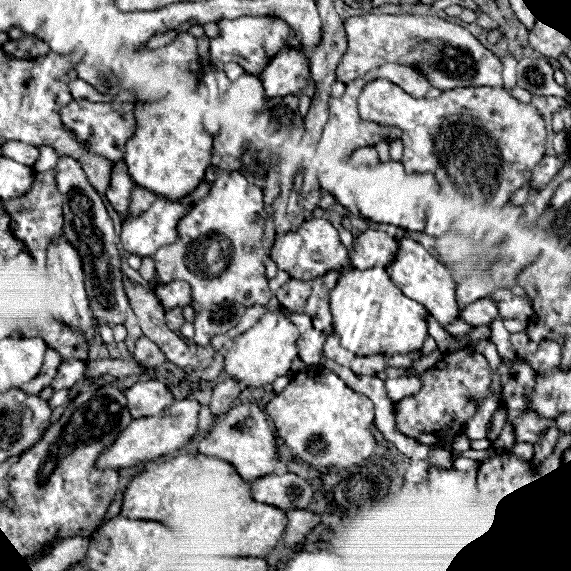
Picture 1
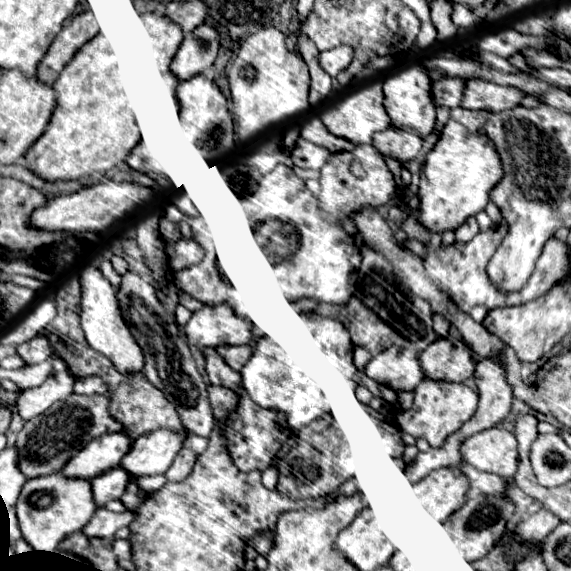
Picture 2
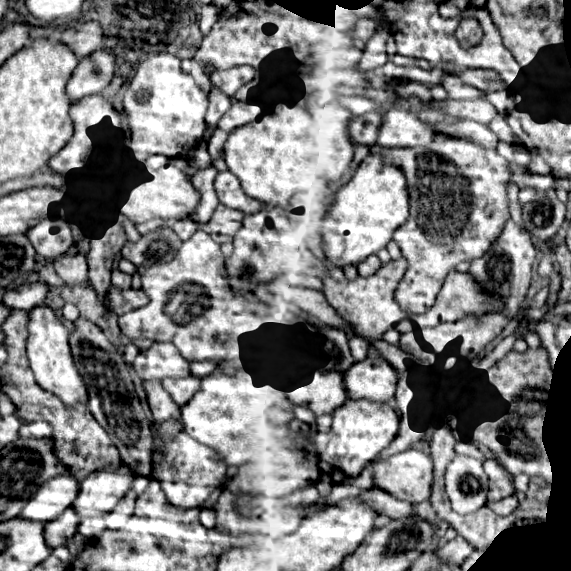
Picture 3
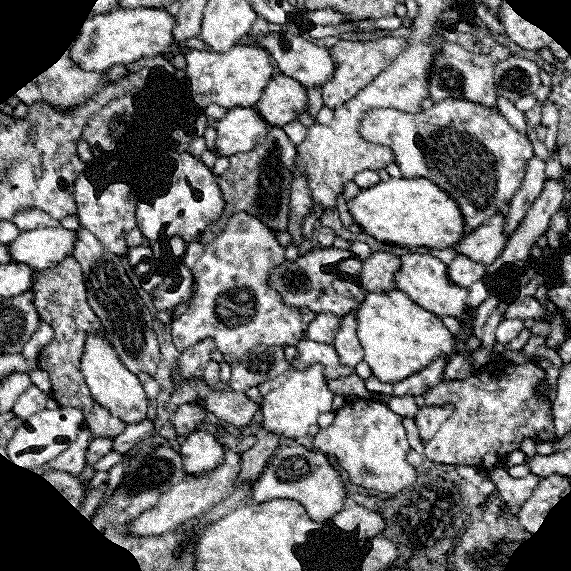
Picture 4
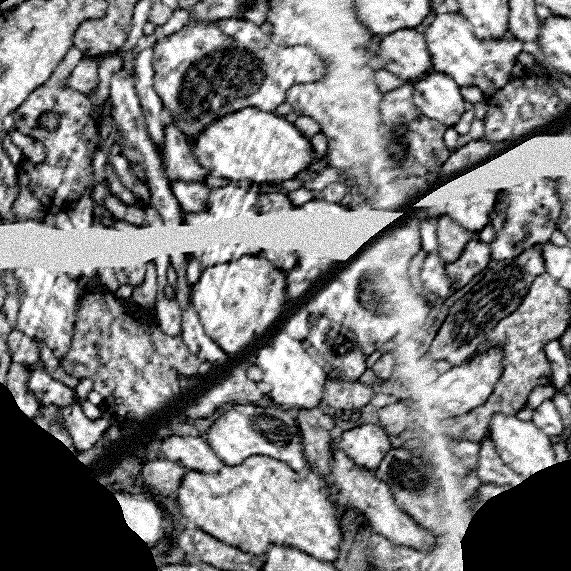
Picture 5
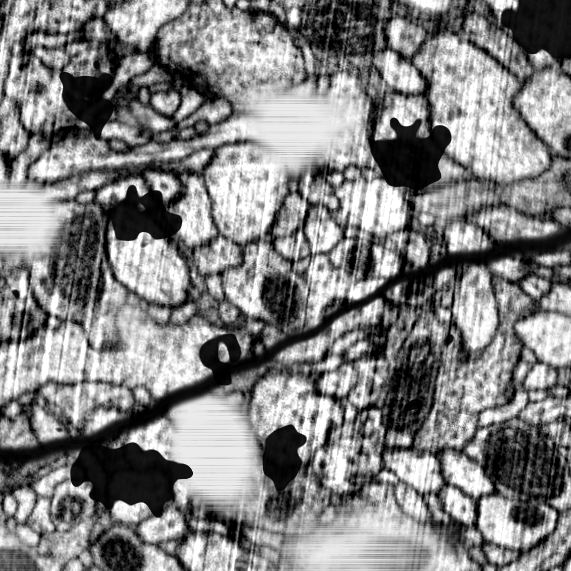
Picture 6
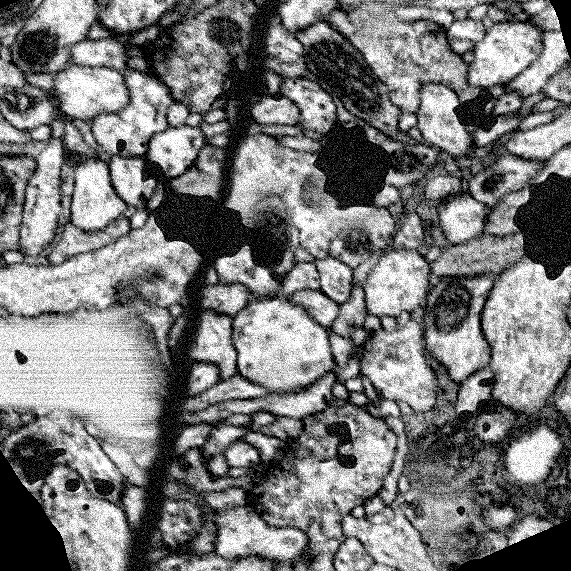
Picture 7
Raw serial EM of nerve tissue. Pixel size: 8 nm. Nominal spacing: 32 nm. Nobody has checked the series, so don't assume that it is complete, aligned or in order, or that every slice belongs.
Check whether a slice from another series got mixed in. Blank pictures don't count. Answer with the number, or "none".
none

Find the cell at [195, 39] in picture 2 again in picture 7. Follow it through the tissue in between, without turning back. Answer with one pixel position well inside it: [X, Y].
[475, 391]

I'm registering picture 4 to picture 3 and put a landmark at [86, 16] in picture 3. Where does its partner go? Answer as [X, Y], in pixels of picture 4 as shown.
[391, 567]

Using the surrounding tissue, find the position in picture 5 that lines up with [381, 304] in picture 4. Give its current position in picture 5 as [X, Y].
[261, 276]

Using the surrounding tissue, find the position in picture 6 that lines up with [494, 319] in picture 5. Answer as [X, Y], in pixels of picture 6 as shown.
[431, 379]

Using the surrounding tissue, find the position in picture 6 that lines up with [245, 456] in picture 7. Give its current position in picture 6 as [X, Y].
[169, 98]

